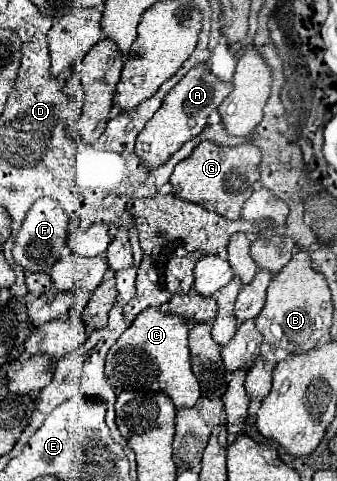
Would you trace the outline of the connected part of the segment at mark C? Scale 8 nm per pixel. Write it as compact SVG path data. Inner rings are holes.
M158 307L144 309L110 347L106 357L106 375L116 393L130 389L152 389L170 395L178 409L192 407L200 397L200 385L192 373L188 325L184 323L184 317L164 313Z

